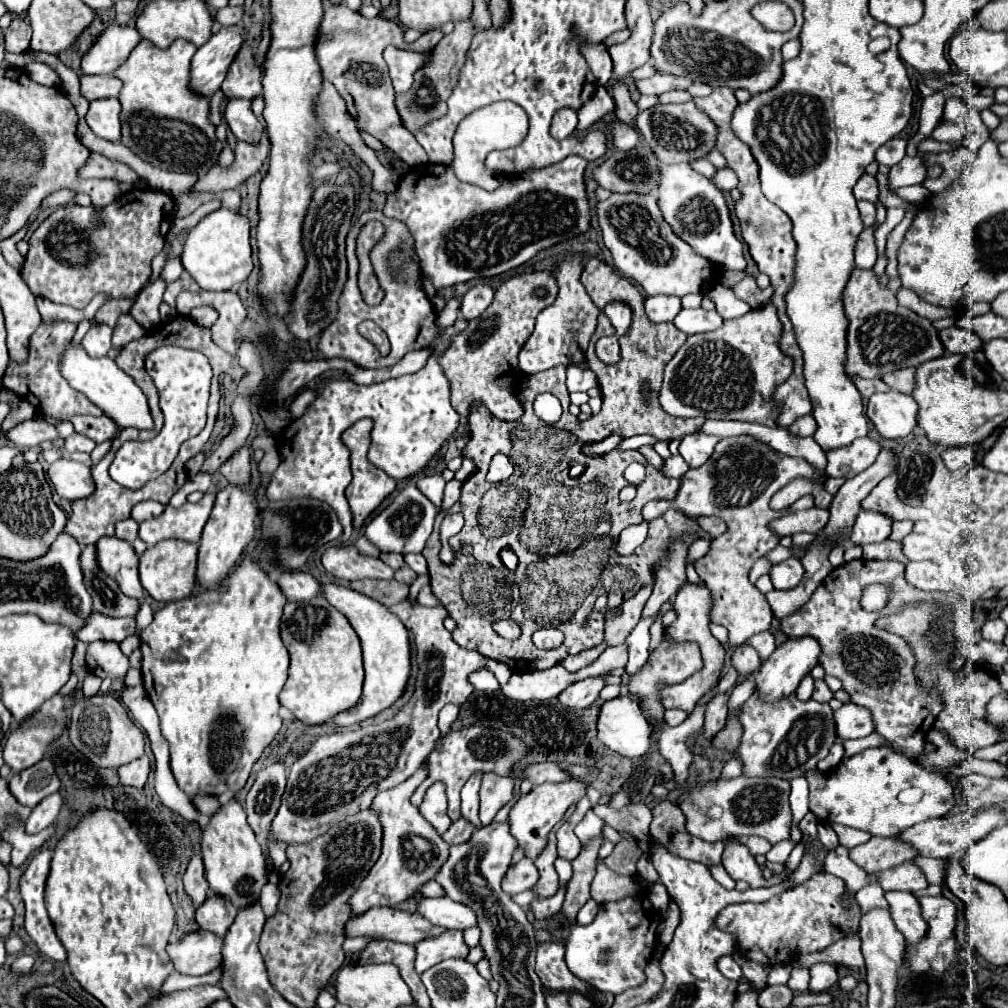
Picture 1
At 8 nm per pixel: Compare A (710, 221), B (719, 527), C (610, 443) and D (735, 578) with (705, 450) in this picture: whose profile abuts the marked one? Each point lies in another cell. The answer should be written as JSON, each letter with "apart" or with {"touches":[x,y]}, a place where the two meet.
{"A":"apart","B":"apart","C":"apart","D":{"touches":[709,458]}}

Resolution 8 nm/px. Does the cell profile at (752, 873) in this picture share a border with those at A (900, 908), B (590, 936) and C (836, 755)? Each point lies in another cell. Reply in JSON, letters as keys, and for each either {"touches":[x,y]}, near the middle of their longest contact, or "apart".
{"A":"apart","B":"apart","C":"apart"}

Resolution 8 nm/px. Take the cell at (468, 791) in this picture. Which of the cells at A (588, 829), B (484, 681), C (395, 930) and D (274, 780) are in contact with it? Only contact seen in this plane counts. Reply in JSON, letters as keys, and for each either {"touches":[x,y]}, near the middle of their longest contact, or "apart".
{"A":"apart","B":"apart","C":"apart","D":"apart"}

